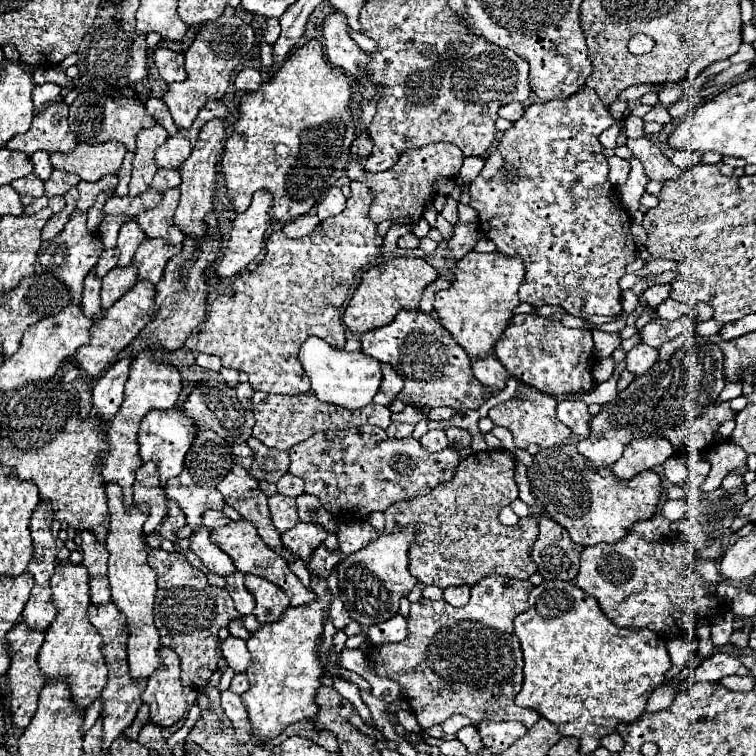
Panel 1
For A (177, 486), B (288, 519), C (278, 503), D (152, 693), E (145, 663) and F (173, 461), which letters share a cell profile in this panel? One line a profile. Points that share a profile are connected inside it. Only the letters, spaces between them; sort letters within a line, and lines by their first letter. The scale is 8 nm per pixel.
A
B C
D
E
F

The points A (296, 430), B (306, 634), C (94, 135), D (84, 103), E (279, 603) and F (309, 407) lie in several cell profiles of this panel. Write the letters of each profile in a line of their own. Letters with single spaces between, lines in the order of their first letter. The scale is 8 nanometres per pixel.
A F
B
C D
E

